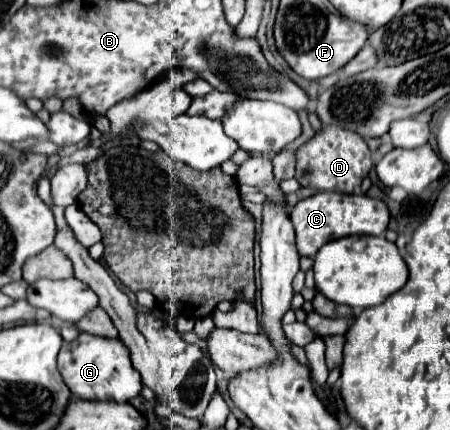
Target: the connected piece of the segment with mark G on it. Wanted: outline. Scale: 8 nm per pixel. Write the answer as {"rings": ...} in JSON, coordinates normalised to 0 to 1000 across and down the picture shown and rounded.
{"rings":[[[180,772],[162,795],[140,800],[127,842],[144,893],[153,898],[162,921],[180,930],[287,935],[291,926],[309,921],[318,902],[313,870],[300,860],[291,823],[264,786],[224,786]]]}

